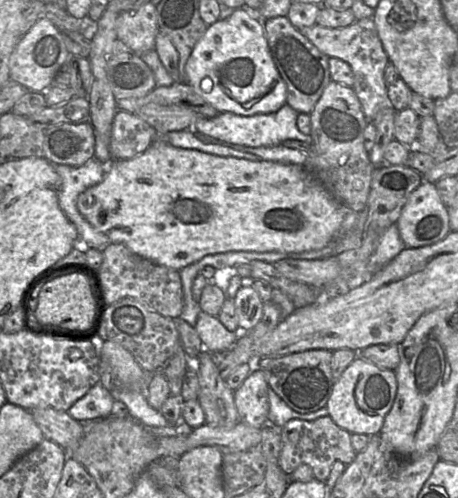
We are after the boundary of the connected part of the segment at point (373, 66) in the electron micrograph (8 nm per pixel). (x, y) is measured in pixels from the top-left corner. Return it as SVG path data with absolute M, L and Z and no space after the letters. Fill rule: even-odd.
M373 18L356 20L343 28L326 28L315 24L299 30L323 54L339 58L350 65L355 79L352 88L361 103L368 123L375 118L381 109L391 106L387 94L388 85L384 78L389 59L383 49Z

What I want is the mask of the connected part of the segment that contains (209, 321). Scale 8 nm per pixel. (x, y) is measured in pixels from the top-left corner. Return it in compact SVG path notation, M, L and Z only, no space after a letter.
M203 311L198 315L195 330L204 348L211 353L228 351L238 338L238 333L228 330L218 317Z

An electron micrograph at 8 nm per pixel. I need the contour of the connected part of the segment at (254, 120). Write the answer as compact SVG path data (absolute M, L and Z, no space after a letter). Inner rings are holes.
M287 104L283 105L278 111L269 114L243 116L231 112L221 112L213 118L200 117L195 122L195 128L198 134L219 140L224 144L268 147L281 145L286 140L298 140L312 144L312 136L303 134L297 127L298 114L296 110Z

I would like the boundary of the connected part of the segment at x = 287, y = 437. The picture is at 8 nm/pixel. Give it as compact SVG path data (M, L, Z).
M329 415L314 421L292 419L281 428L282 449L278 464L288 476L298 466L307 464L312 468L314 477L325 482L334 462L340 461L347 466L354 461L357 453L352 446L351 435L336 425Z

